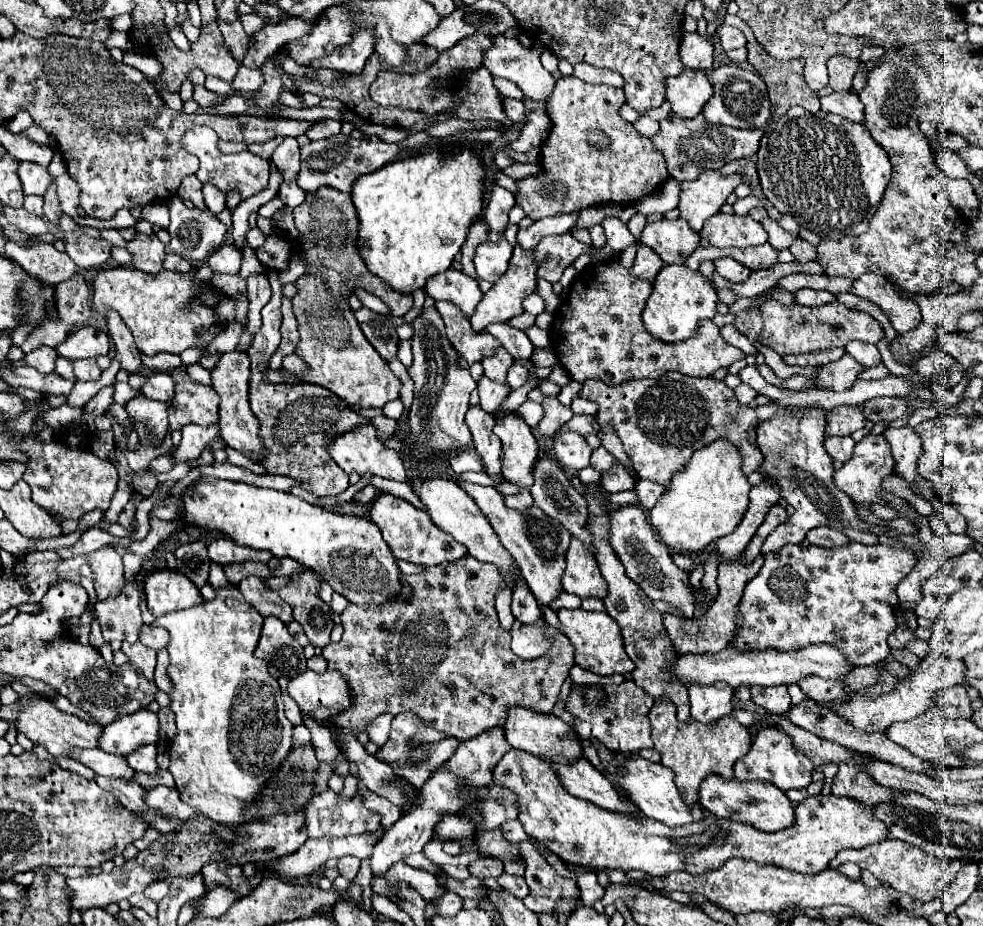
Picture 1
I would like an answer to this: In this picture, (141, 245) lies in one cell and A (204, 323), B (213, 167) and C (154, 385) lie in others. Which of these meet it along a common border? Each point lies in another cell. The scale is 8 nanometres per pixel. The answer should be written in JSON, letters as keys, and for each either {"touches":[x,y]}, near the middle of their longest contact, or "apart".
{"A":{"touches":[146,272]},"B":"apart","C":"apart"}

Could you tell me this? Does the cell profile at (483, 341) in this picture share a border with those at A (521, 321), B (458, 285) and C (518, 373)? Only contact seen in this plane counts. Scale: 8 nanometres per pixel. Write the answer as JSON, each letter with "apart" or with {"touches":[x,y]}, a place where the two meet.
{"A":"apart","B":{"touches":[455,305]},"C":"apart"}

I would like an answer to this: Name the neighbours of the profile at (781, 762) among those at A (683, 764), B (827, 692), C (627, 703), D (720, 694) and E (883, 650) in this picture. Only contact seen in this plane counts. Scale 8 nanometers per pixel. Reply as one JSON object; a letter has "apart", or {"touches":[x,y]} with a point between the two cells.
{"A":{"touches":[740,757]},"B":"apart","C":"apart","D":"apart","E":"apart"}

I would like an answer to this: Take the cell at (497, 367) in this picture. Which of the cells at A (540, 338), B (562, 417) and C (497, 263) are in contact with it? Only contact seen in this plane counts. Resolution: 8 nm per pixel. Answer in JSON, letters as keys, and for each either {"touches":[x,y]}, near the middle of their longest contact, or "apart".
{"A":"apart","B":"apart","C":"apart"}

